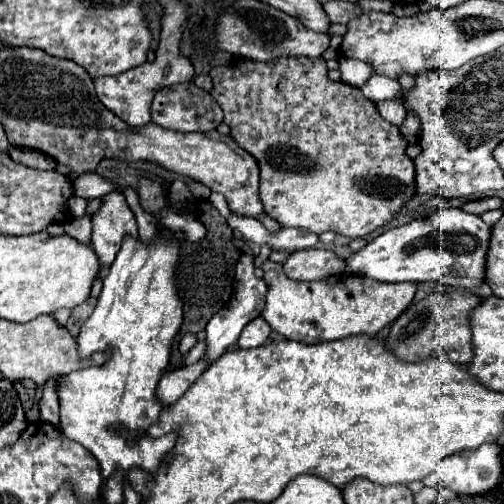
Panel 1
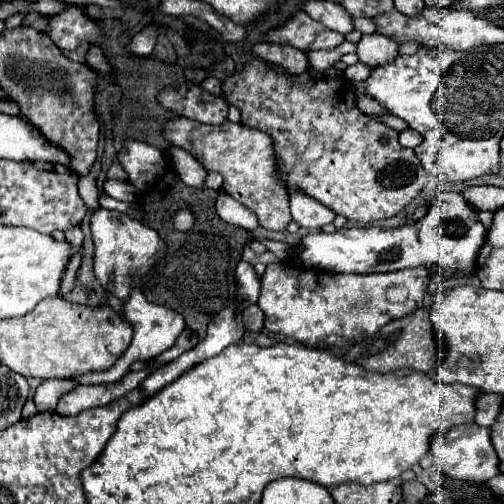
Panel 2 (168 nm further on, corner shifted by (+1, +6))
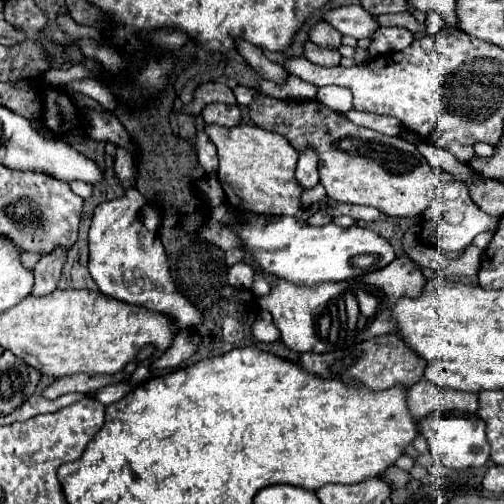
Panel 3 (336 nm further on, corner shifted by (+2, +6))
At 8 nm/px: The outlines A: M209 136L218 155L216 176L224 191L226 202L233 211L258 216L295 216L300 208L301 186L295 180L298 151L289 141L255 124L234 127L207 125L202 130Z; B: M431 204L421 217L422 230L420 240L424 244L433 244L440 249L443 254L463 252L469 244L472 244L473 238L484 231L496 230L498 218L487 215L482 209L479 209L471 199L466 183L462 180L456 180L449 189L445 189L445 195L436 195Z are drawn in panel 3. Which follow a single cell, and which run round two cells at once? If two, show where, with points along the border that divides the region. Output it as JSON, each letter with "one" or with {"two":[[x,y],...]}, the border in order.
{"A":"one","B":"one"}

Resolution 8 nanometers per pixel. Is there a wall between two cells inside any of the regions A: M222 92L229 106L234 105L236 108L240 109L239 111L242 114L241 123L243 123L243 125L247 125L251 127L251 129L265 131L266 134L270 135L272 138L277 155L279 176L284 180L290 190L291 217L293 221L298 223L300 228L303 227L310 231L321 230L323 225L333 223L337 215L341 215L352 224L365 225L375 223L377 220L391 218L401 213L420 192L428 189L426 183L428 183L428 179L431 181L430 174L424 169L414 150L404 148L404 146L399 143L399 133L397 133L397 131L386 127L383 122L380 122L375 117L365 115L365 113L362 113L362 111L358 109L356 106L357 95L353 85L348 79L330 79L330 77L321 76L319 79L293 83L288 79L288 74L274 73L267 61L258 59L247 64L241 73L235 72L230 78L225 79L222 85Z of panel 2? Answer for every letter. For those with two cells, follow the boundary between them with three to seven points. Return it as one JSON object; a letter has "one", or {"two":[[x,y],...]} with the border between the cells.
{"A":{"two":[[290,191],[294,187],[300,187],[309,196],[319,200],[337,214]]}}

